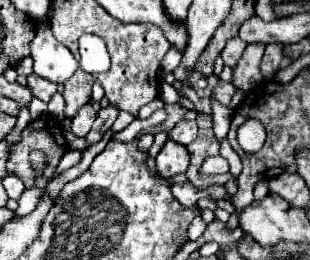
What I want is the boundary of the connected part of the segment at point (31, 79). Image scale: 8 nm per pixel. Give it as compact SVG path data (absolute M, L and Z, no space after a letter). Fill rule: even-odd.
M35 73L27 77L27 83L29 83L29 87L33 89L33 97L39 97L39 99L45 101L45 103L57 93L57 85L53 85L51 81L45 81L45 79L37 77Z

